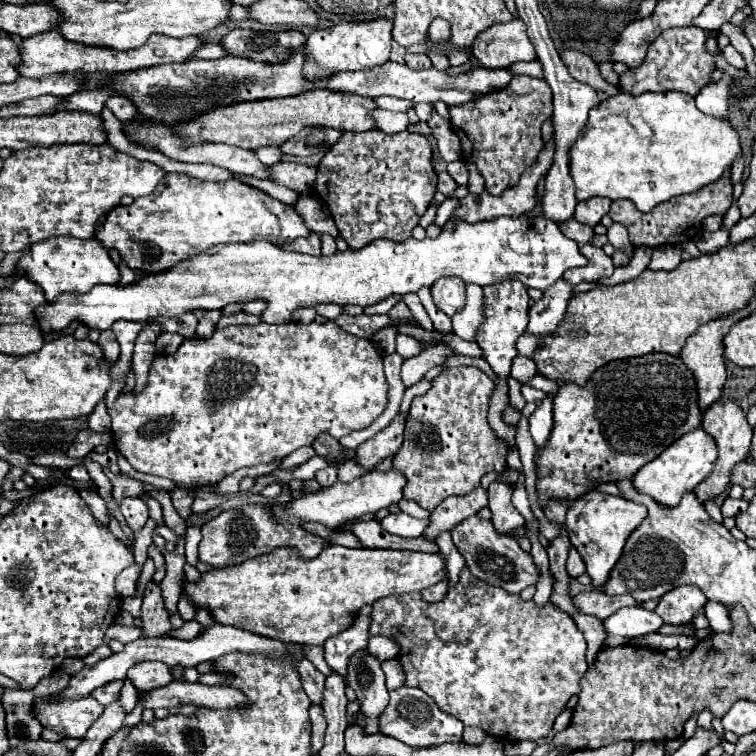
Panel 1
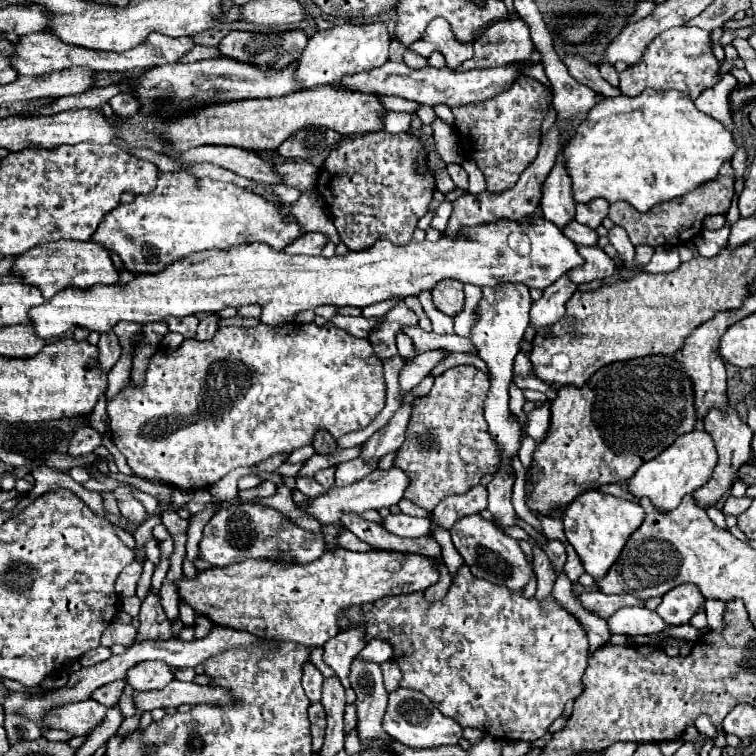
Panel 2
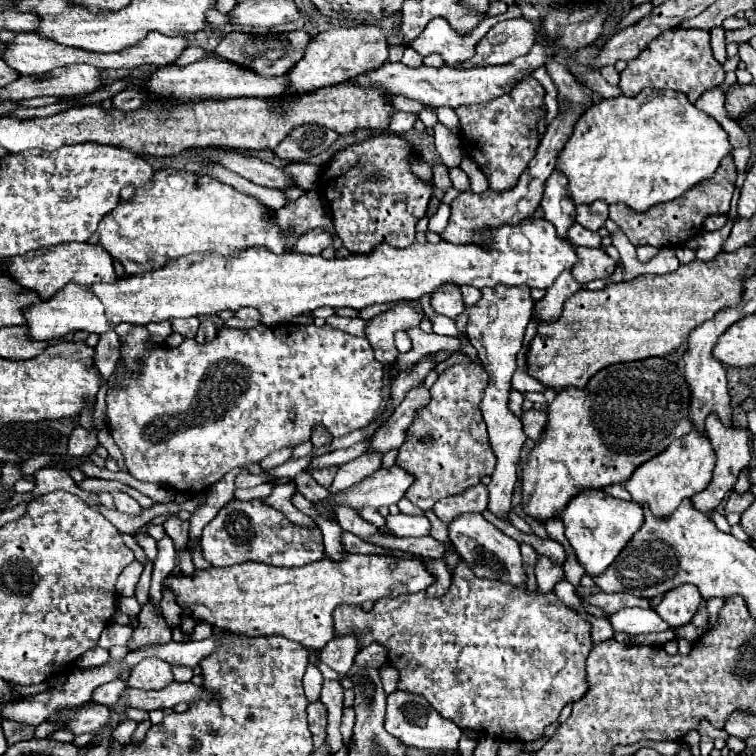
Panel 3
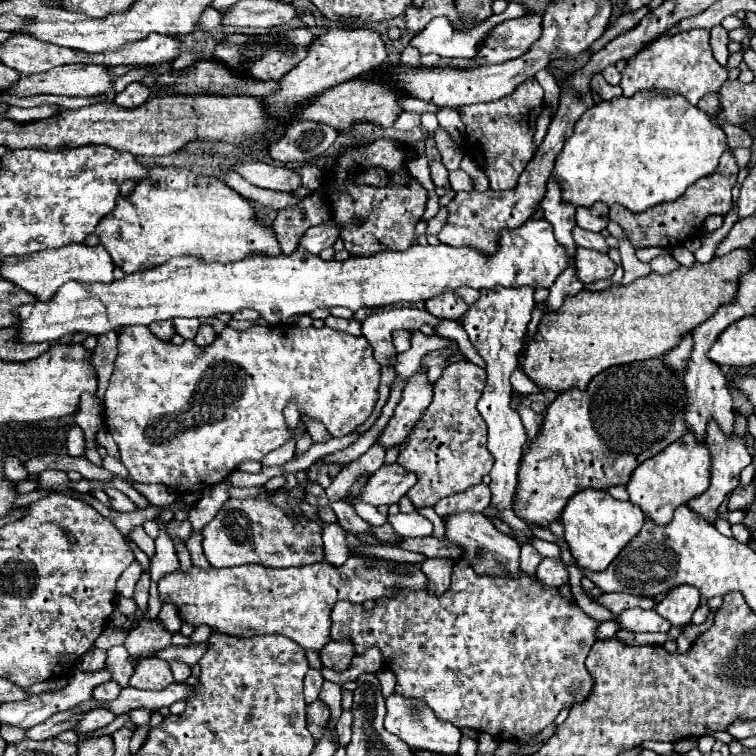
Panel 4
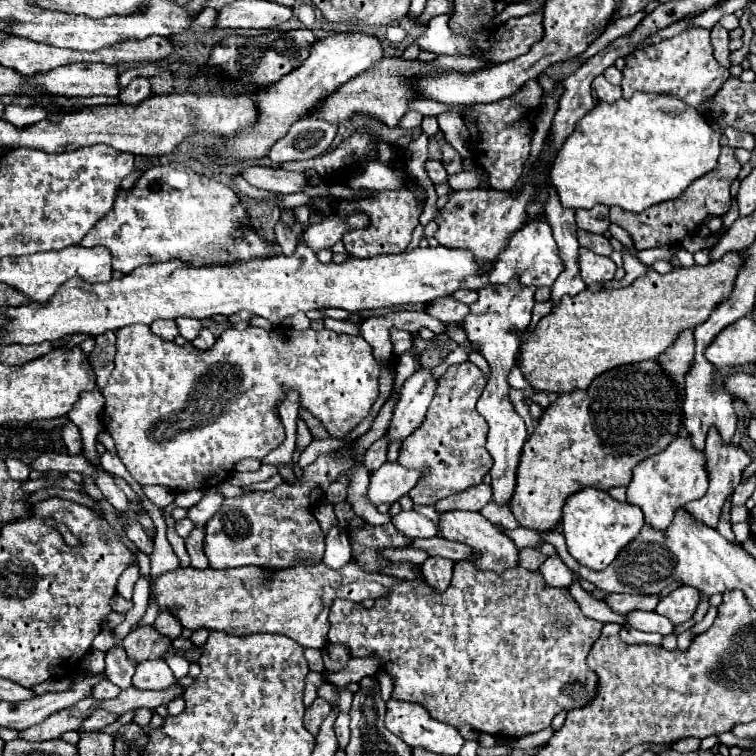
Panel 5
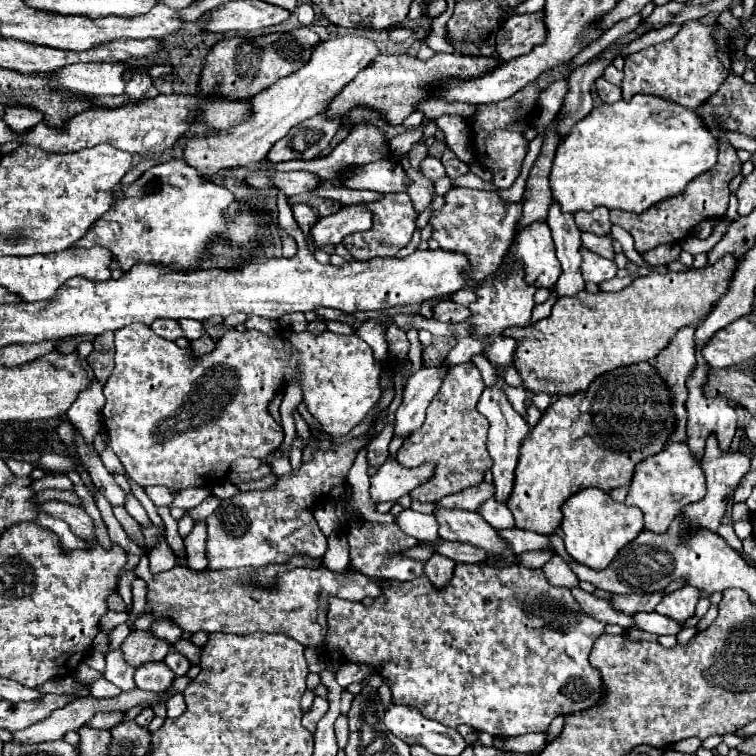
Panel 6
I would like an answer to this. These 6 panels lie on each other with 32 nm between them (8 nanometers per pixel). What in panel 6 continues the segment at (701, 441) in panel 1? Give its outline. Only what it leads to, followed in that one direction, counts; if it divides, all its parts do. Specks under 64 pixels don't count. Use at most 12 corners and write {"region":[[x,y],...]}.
{"region":[[674,442],[638,464],[628,506],[662,534],[702,500],[700,462]]}

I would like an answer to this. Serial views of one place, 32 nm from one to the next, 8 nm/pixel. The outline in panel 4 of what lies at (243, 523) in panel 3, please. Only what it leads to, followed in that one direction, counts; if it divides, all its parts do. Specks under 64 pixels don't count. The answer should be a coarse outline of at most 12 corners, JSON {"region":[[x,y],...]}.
{"region":[[270,496],[228,498],[202,530],[210,566],[322,562],[322,528]]}

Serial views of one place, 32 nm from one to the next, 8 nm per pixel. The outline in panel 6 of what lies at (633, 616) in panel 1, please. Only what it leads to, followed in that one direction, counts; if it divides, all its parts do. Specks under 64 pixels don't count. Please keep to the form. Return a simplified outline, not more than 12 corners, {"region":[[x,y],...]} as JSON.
{"region":[[638,612],[634,622],[652,634],[678,634],[684,624],[658,612]]}

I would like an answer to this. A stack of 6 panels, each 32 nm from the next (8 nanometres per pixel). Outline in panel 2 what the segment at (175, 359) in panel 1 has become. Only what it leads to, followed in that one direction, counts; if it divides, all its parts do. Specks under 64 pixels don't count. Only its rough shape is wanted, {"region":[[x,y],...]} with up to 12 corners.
{"region":[[218,328],[108,400],[134,476],[180,490],[368,426],[366,338]]}

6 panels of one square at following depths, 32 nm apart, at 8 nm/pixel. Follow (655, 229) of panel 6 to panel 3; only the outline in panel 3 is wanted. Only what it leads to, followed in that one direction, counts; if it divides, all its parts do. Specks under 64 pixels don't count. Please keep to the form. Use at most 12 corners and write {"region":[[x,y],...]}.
{"region":[[732,156],[678,200],[634,212],[610,204],[639,246],[682,246],[704,218],[728,214],[736,182]]}

